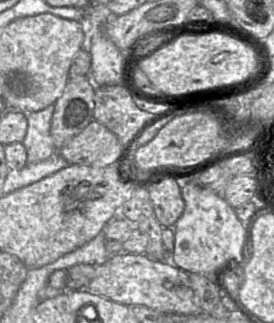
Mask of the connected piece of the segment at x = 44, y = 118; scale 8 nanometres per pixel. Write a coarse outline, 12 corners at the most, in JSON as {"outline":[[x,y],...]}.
{"outline":[[55,106],[27,113],[27,164],[57,152],[50,134]]}

